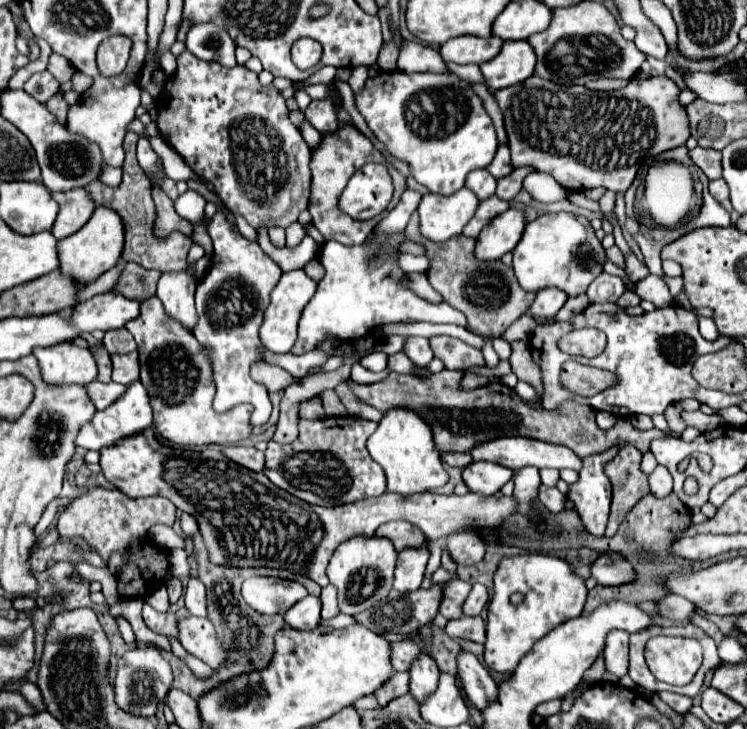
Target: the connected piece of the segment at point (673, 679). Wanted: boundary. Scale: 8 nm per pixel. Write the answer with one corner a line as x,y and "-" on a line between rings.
659,635
647,641
645,659
659,681
687,685
701,667
703,649
695,639

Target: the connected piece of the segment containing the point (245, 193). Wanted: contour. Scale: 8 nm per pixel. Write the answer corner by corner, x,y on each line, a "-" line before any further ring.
183,51
177,59
177,71
165,81
157,97
157,127
167,145
171,145
197,175
215,187
227,209
241,215
255,229
287,229
297,221
299,213
307,209
311,195
311,149
303,143
299,129
289,121
289,109
281,93
273,85
263,87
257,73
243,65
227,69

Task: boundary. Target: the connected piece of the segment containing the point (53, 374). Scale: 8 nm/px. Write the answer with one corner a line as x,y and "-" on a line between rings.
57,343
51,347
37,347
33,355
39,361
41,377
47,385
87,385
97,377
95,359
89,349

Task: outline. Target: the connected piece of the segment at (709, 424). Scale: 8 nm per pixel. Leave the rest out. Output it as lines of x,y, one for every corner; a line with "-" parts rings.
683,411
683,413
681,413
681,419
683,419
687,425
691,425
691,427
695,427
695,429
699,429
699,431
715,429
717,425
723,425
723,423
725,423
721,415
705,415
705,413
701,413
701,411
695,411
695,413

